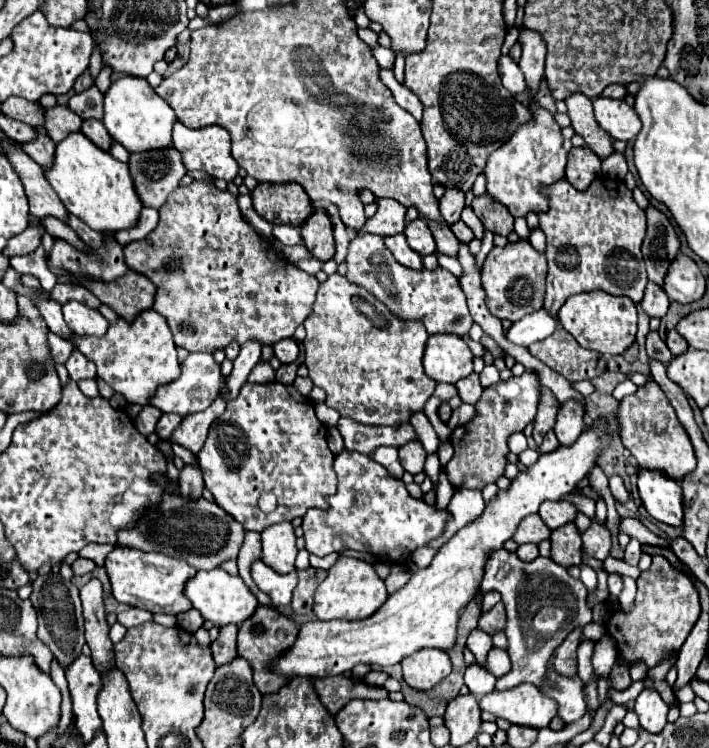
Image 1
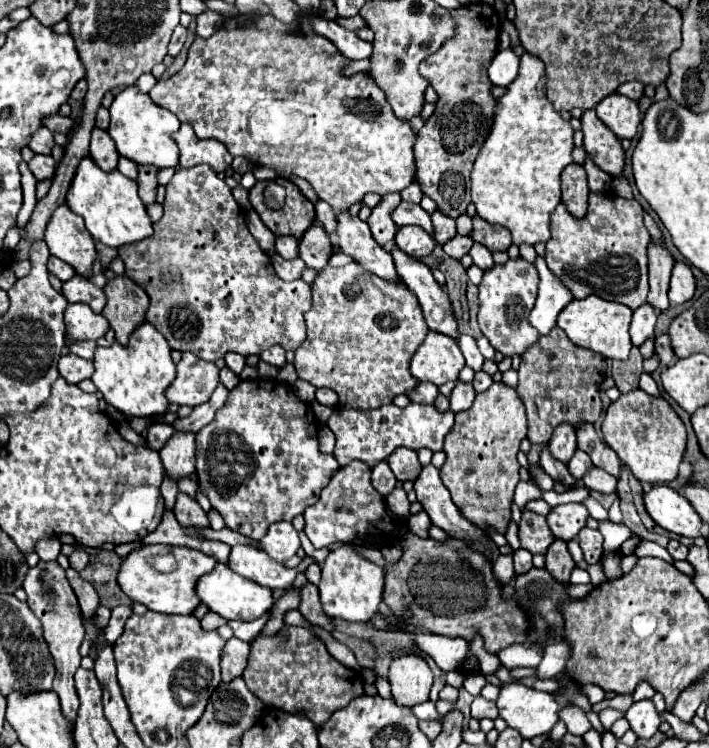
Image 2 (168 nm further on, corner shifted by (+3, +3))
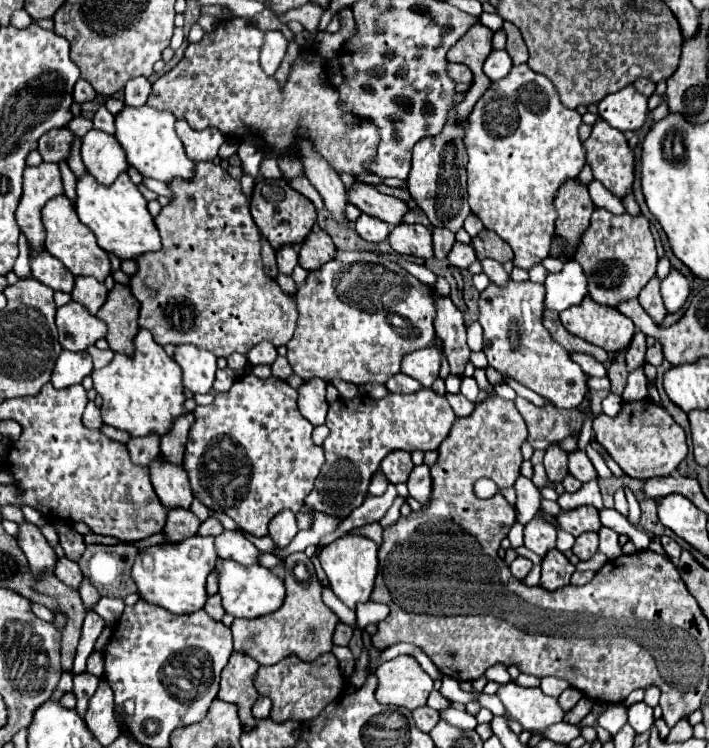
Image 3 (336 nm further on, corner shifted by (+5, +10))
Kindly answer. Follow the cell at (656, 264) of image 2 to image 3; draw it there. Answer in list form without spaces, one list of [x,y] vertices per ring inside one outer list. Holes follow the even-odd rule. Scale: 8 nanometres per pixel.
[[[656,276],[646,284],[646,288],[640,292],[638,300],[640,300],[642,308],[648,312],[648,316],[654,320],[654,324],[662,324],[662,320],[666,318],[666,308],[660,298],[660,280]]]

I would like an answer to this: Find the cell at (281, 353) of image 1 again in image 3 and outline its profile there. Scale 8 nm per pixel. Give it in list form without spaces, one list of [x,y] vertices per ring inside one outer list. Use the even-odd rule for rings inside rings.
[[[262,342],[262,344],[256,344],[250,354],[248,354],[248,364],[250,366],[258,366],[258,364],[272,364],[276,360],[276,348],[274,344],[270,342]]]

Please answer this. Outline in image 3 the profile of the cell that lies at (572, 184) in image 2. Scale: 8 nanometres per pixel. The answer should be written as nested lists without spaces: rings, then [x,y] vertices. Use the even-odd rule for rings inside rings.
[[[572,180],[558,192],[554,200],[558,220],[556,220],[556,236],[564,240],[562,256],[570,260],[580,244],[584,230],[590,224],[590,216],[594,212],[594,202],[588,194],[588,188],[578,180]]]

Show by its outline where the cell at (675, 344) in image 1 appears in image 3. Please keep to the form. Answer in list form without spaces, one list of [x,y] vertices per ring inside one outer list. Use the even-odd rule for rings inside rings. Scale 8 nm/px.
[[[646,338],[646,344],[648,344],[648,350],[646,350],[646,362],[652,364],[652,366],[660,366],[664,356],[662,356],[662,346],[656,338]]]

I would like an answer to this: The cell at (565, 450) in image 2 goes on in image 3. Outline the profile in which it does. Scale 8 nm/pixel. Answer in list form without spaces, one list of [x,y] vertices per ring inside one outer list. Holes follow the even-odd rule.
[[[552,444],[546,450],[544,456],[544,468],[546,468],[546,476],[550,484],[560,484],[564,480],[564,476],[568,474],[568,462],[566,462],[566,452],[558,446]]]

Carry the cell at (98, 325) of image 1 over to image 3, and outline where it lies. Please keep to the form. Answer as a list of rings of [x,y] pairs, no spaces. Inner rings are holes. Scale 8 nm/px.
[[[68,302],[56,312],[56,326],[60,332],[60,346],[72,352],[84,352],[106,336],[106,324],[90,316],[82,304]]]

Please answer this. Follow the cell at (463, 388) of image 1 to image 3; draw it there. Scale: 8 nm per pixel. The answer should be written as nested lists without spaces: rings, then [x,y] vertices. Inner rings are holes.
[[[446,394],[446,398],[450,400],[450,406],[458,418],[466,418],[472,414],[474,404],[468,398],[464,398],[462,394]]]

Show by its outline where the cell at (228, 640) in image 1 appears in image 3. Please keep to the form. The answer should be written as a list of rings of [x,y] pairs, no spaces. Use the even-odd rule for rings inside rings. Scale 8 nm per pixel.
[[[234,652],[226,668],[222,670],[218,698],[238,706],[238,716],[244,732],[254,730],[258,722],[252,714],[252,706],[258,700],[258,690],[254,686],[258,668],[260,664],[250,660],[250,656],[242,656],[240,652]]]

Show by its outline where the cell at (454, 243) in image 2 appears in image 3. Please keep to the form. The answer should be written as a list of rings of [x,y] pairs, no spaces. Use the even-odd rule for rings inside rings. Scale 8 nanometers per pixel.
[[[460,242],[454,244],[454,248],[450,250],[450,256],[448,256],[448,262],[450,262],[452,266],[456,266],[456,268],[462,268],[462,270],[470,268],[470,264],[472,264],[474,260],[476,260],[476,256],[474,256],[472,246],[460,244]]]

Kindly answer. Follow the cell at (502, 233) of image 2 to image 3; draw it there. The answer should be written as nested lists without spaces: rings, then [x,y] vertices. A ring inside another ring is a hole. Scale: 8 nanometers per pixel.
[[[482,230],[476,238],[472,238],[472,248],[474,248],[478,260],[492,258],[500,264],[512,260],[510,246],[504,240],[500,240],[500,236],[494,236],[494,232],[490,232],[490,230]]]

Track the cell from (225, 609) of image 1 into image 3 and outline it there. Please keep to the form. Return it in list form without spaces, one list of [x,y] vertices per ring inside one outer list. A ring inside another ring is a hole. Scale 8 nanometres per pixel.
[[[224,560],[220,566],[218,580],[220,580],[220,596],[222,596],[224,610],[232,614],[234,618],[250,620],[250,618],[276,612],[282,606],[286,596],[284,582],[276,574],[272,574],[268,568],[262,568],[262,566],[244,568],[240,564],[234,564],[232,560]]]

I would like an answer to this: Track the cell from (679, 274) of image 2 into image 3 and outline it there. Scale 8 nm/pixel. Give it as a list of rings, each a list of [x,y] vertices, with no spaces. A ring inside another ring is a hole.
[[[670,270],[670,274],[660,284],[660,292],[662,292],[666,310],[670,314],[674,314],[684,306],[688,294],[690,294],[690,286],[688,286],[688,280],[678,270]]]

